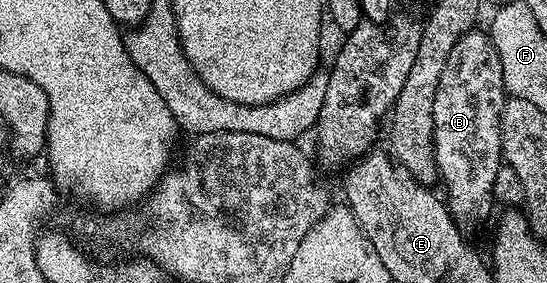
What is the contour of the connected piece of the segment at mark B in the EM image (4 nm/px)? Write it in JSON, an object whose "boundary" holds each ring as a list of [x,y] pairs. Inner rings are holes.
{"boundary":[[[472,30],[466,32],[465,35],[457,42],[457,46],[453,46],[452,53],[445,62],[445,70],[441,74],[441,82],[437,82],[437,98],[433,98],[433,130],[435,131],[435,165],[439,167],[439,175],[441,184],[447,187],[446,203],[451,210],[451,217],[460,229],[475,228],[487,216],[487,211],[491,207],[496,207],[494,196],[494,178],[497,176],[499,165],[504,163],[503,159],[503,105],[507,103],[509,97],[507,89],[503,86],[503,75],[501,74],[501,58],[498,50],[493,46],[490,35],[486,31]]]}

